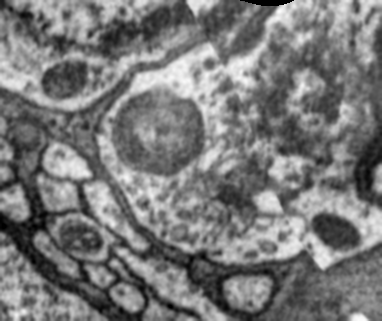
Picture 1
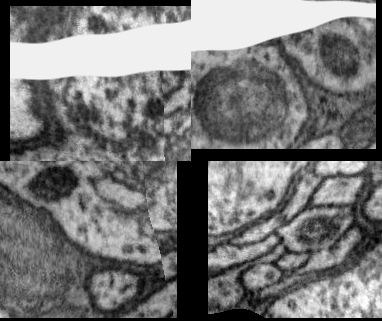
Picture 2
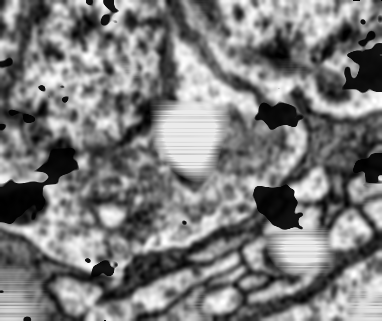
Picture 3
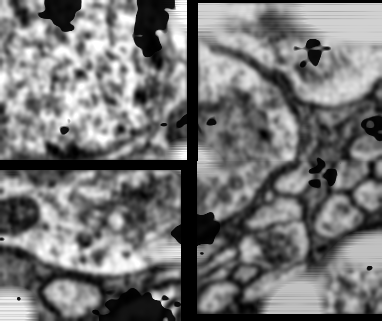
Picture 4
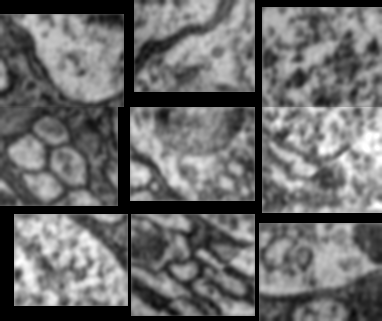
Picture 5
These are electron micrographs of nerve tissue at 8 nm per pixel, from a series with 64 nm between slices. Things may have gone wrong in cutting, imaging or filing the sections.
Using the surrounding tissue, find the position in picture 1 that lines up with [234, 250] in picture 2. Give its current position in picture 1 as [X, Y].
[166, 271]

